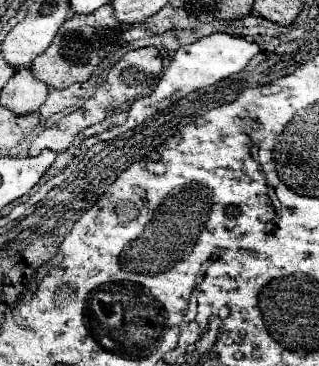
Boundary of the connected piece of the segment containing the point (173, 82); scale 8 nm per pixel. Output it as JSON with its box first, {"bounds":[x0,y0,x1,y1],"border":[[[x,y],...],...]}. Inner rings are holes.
{"bounds":[99,33,259,141],"border":[[[213,33],[209,37],[203,37],[191,45],[185,45],[185,47],[179,47],[171,59],[171,65],[167,67],[165,75],[161,77],[159,85],[155,87],[155,91],[149,95],[149,97],[143,97],[143,99],[137,99],[131,109],[129,109],[129,117],[123,125],[115,127],[115,129],[109,129],[105,131],[103,135],[99,135],[101,141],[107,141],[107,139],[113,139],[129,129],[135,129],[137,125],[141,125],[149,115],[169,107],[171,103],[175,103],[177,99],[197,91],[197,89],[203,89],[203,87],[209,87],[221,79],[227,79],[229,75],[233,73],[239,73],[247,67],[247,63],[251,61],[253,55],[259,53],[259,47],[243,37],[233,37],[233,35],[227,35],[227,33]]]}

